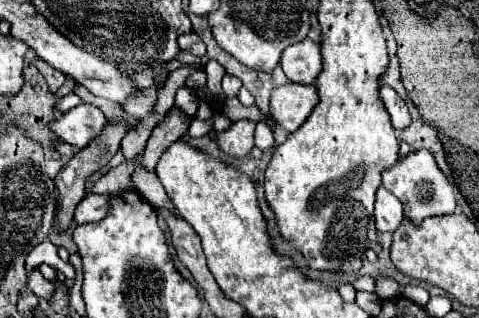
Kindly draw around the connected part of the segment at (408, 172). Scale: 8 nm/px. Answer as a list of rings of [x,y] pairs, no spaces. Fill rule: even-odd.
[[[427,149],[413,151],[407,157],[399,159],[391,169],[383,171],[383,187],[401,199],[405,207],[405,217],[409,217],[413,223],[421,223],[425,217],[431,215],[449,215],[455,211],[453,185],[439,171],[431,151]]]

